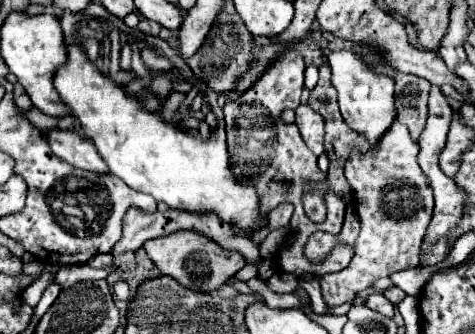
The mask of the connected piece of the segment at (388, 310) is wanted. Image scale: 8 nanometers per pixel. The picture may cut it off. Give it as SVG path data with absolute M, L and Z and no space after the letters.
M372 293L368 299L366 299L366 307L386 315L386 317L392 317L394 315L394 305L382 295L382 293Z

